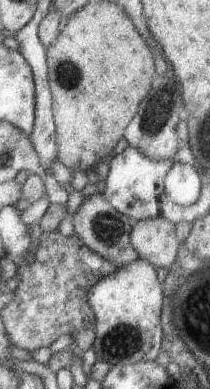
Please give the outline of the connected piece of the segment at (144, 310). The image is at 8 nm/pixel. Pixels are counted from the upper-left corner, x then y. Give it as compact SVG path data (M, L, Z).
M140 258L113 276L104 278L90 292L90 303L98 316L95 345L98 359L113 365L138 365L153 362L161 355L165 343L163 317L167 295L157 269L153 263Z

